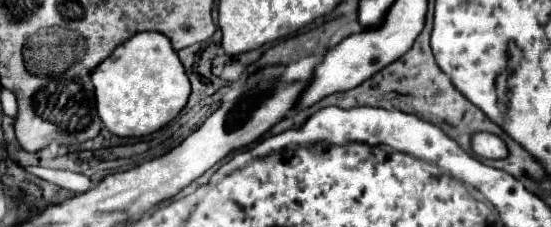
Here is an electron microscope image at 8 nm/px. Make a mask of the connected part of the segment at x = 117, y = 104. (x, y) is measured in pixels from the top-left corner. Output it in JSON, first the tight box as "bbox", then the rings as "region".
{"bbox":[91,32,191,136],"region":[[[141,32],[123,42],[113,50],[113,54],[101,62],[93,74],[91,80],[95,84],[95,100],[97,100],[97,112],[103,124],[117,136],[147,136],[167,122],[171,122],[187,104],[191,84],[183,70],[183,64],[173,50],[169,38],[161,32]]]}

